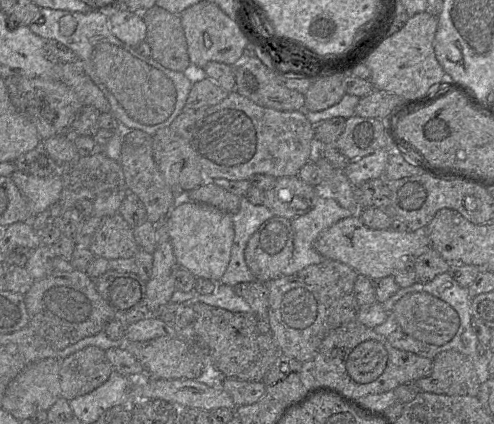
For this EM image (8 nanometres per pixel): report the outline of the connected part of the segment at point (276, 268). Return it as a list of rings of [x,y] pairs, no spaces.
[[[273,215],[250,237],[244,251],[254,281],[269,282],[284,275],[294,250],[291,220]]]

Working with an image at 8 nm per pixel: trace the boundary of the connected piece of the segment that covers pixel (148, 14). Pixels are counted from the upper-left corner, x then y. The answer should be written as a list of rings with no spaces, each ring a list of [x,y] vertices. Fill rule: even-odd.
[[[156,5],[141,12],[141,16],[146,24],[145,41],[151,47],[152,58],[173,71],[194,71],[189,60],[180,16]]]

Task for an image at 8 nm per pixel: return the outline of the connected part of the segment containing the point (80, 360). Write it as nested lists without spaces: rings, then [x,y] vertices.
[[[87,346],[60,361],[61,397],[68,401],[84,396],[104,384],[113,367],[105,351]]]

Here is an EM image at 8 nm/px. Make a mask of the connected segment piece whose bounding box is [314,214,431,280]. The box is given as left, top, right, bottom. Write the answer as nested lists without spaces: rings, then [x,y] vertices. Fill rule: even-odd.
[[[358,214],[344,218],[322,232],[314,242],[315,250],[326,260],[342,262],[359,275],[377,280],[393,276],[404,257],[414,257],[430,248],[428,237],[423,231],[395,231],[393,229],[371,229],[363,224]]]

